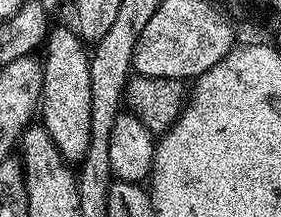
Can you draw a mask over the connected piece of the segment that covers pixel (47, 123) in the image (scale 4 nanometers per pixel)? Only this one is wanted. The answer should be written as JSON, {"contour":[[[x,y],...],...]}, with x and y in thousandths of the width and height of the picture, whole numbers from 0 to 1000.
{"contour":[[[249,120],[178,129],[160,184],[167,272],[153,295],[153,452],[146,461],[146,581],[189,631],[228,737],[292,737],[317,687],[317,558],[324,553],[324,415],[317,410],[313,240],[295,240],[299,184]]]}

